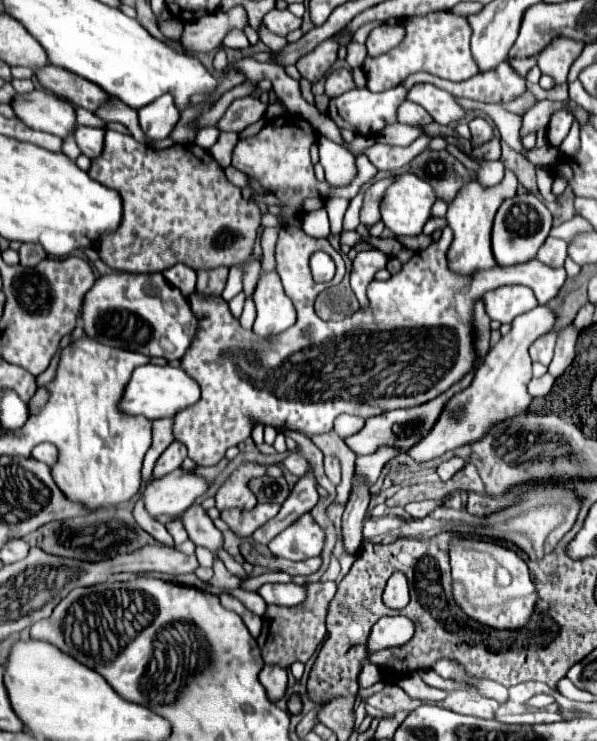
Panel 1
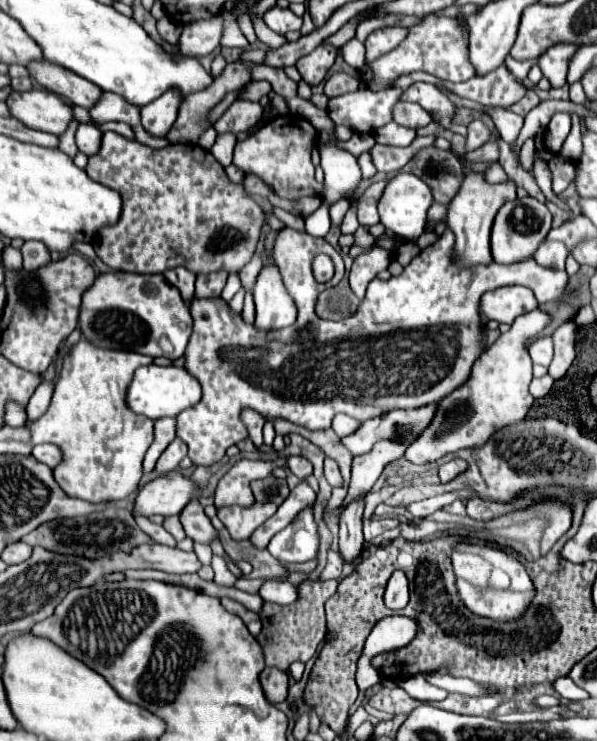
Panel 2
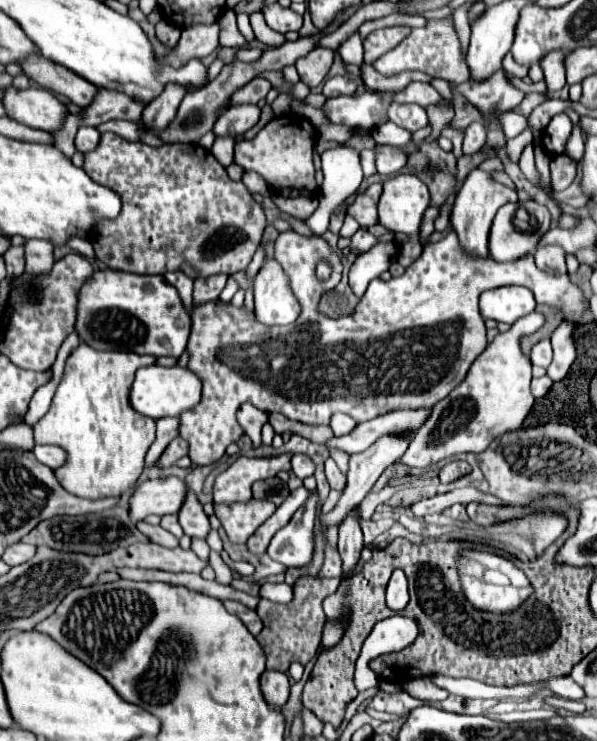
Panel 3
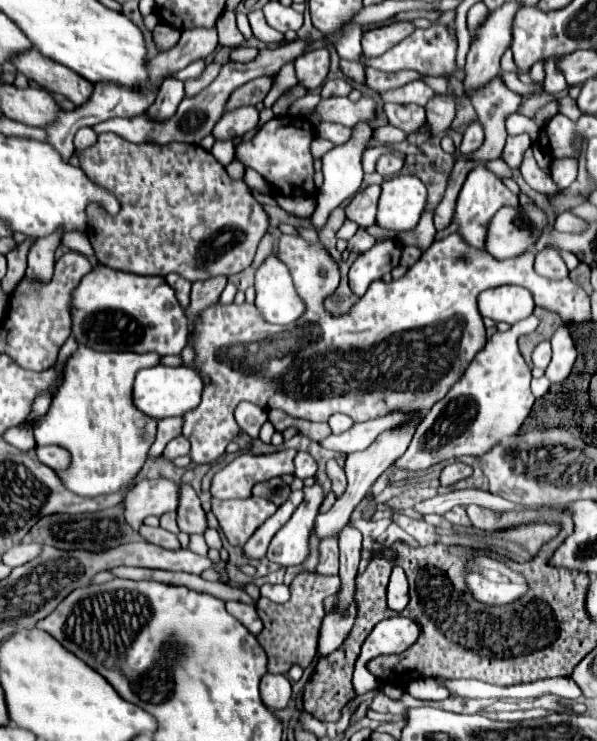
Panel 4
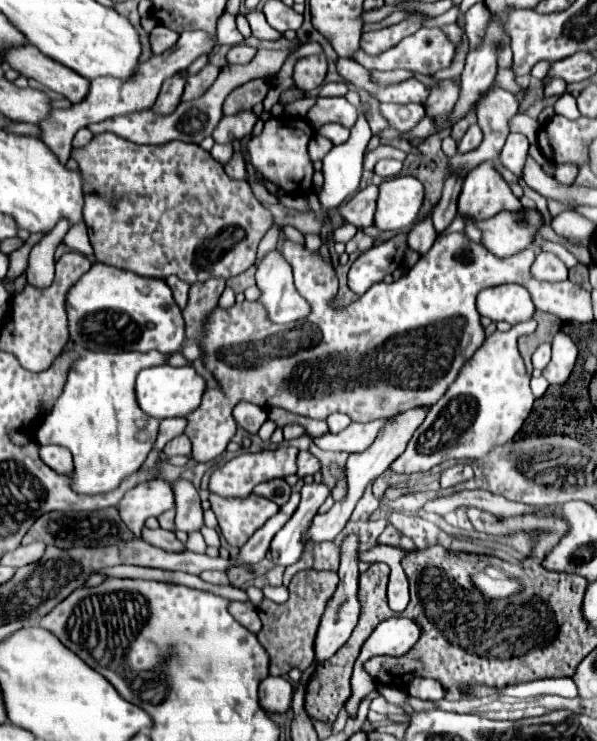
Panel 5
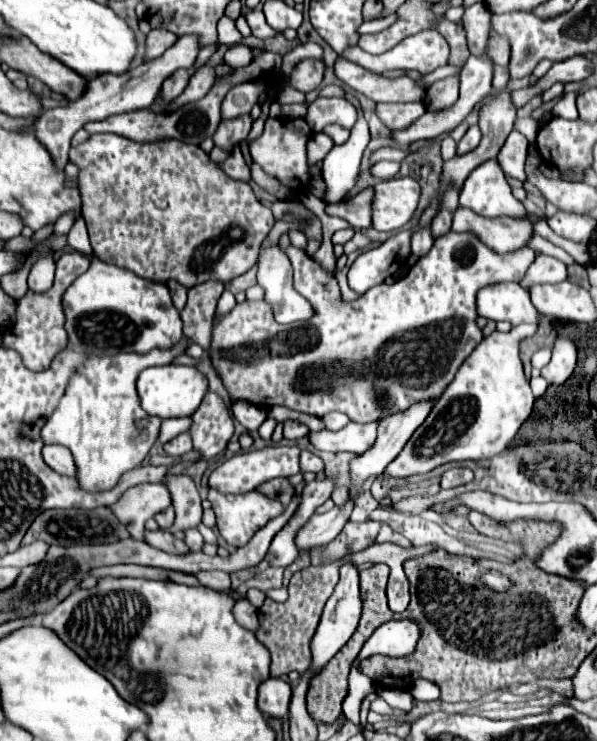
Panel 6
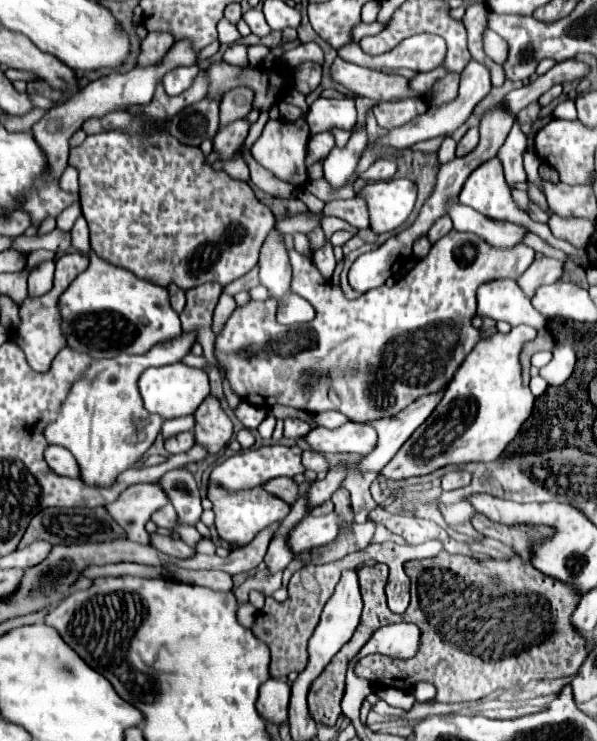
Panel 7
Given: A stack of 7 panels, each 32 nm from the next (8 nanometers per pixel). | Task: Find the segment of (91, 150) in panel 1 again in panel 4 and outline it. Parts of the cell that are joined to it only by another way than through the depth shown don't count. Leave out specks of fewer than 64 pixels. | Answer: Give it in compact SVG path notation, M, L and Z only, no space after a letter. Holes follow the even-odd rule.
M80 128L80 130L76 132L74 146L76 146L76 150L86 150L86 148L90 148L92 144L96 144L96 140L98 140L98 134L96 134L92 128Z

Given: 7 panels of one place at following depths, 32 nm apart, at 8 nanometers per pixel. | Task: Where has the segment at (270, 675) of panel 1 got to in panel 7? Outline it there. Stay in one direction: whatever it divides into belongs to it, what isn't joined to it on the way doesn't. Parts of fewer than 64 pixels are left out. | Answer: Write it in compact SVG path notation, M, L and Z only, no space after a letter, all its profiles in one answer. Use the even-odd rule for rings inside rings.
M270 678L260 686L256 708L262 718L282 724L288 718L288 700L290 700L290 684L284 680Z

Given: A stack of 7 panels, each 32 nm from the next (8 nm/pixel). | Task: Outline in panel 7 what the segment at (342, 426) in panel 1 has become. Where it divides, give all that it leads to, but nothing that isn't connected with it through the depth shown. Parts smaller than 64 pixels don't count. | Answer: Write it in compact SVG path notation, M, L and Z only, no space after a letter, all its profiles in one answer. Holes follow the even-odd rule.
M322 412L322 414L316 414L314 418L316 418L316 422L318 422L320 426L330 428L330 430L340 428L342 424L348 422L348 418L346 418L344 414L340 414L340 412Z

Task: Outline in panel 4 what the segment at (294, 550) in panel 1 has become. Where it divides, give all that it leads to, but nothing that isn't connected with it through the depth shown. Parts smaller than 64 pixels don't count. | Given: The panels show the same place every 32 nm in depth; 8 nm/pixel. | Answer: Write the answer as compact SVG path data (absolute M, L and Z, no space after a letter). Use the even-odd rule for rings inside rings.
M314 484L312 488L304 486L304 502L298 506L292 518L276 532L276 536L270 542L266 556L272 562L278 562L284 568L288 568L308 560L310 534L322 500L324 500L324 492L318 484Z

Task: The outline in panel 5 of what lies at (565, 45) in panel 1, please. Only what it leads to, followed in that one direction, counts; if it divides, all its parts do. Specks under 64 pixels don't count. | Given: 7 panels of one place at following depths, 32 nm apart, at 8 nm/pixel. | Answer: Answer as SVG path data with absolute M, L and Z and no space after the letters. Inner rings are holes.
M550 78L544 86L544 96L560 96L566 92L566 82L560 78Z

